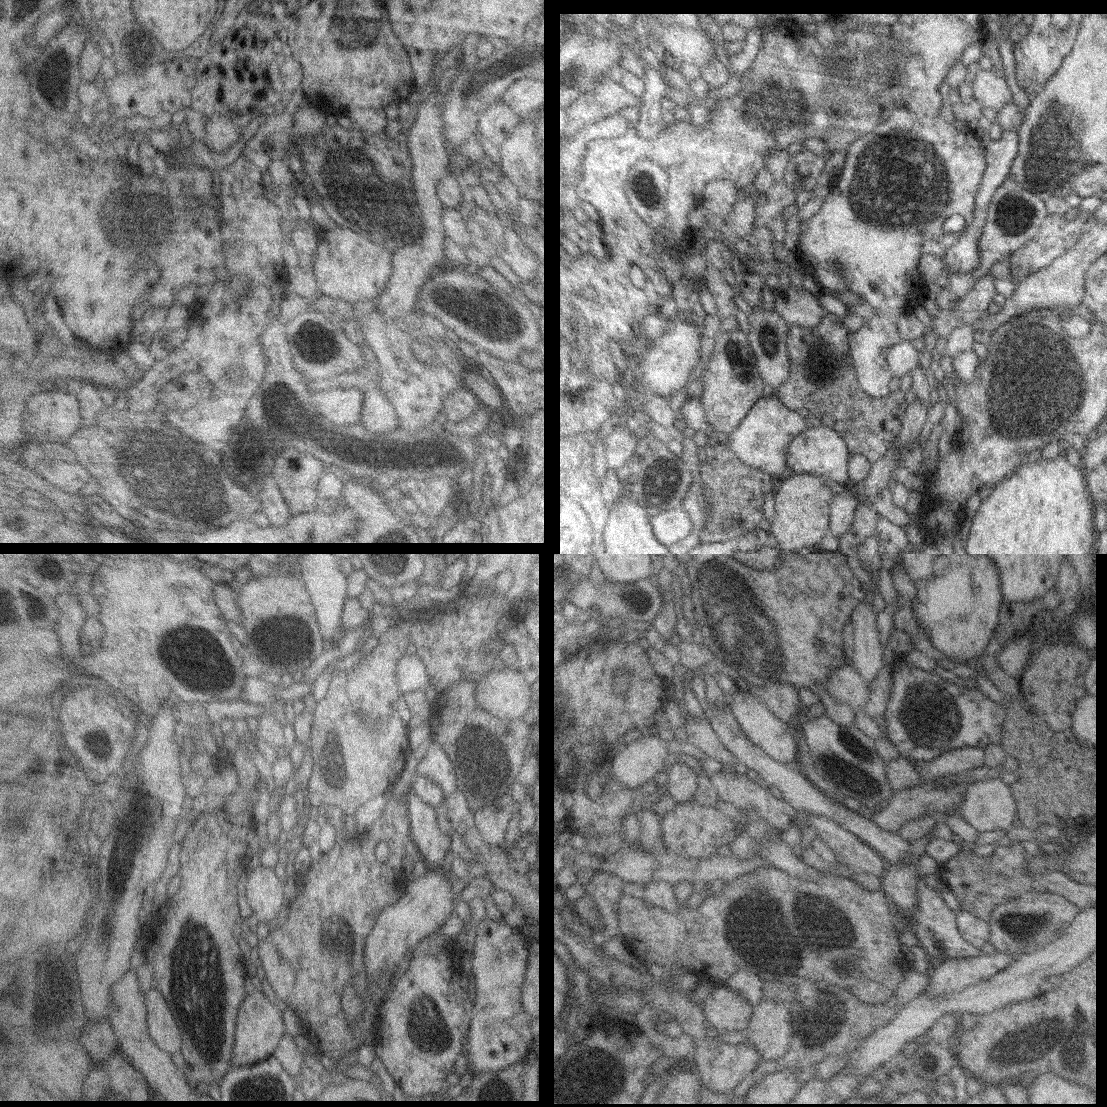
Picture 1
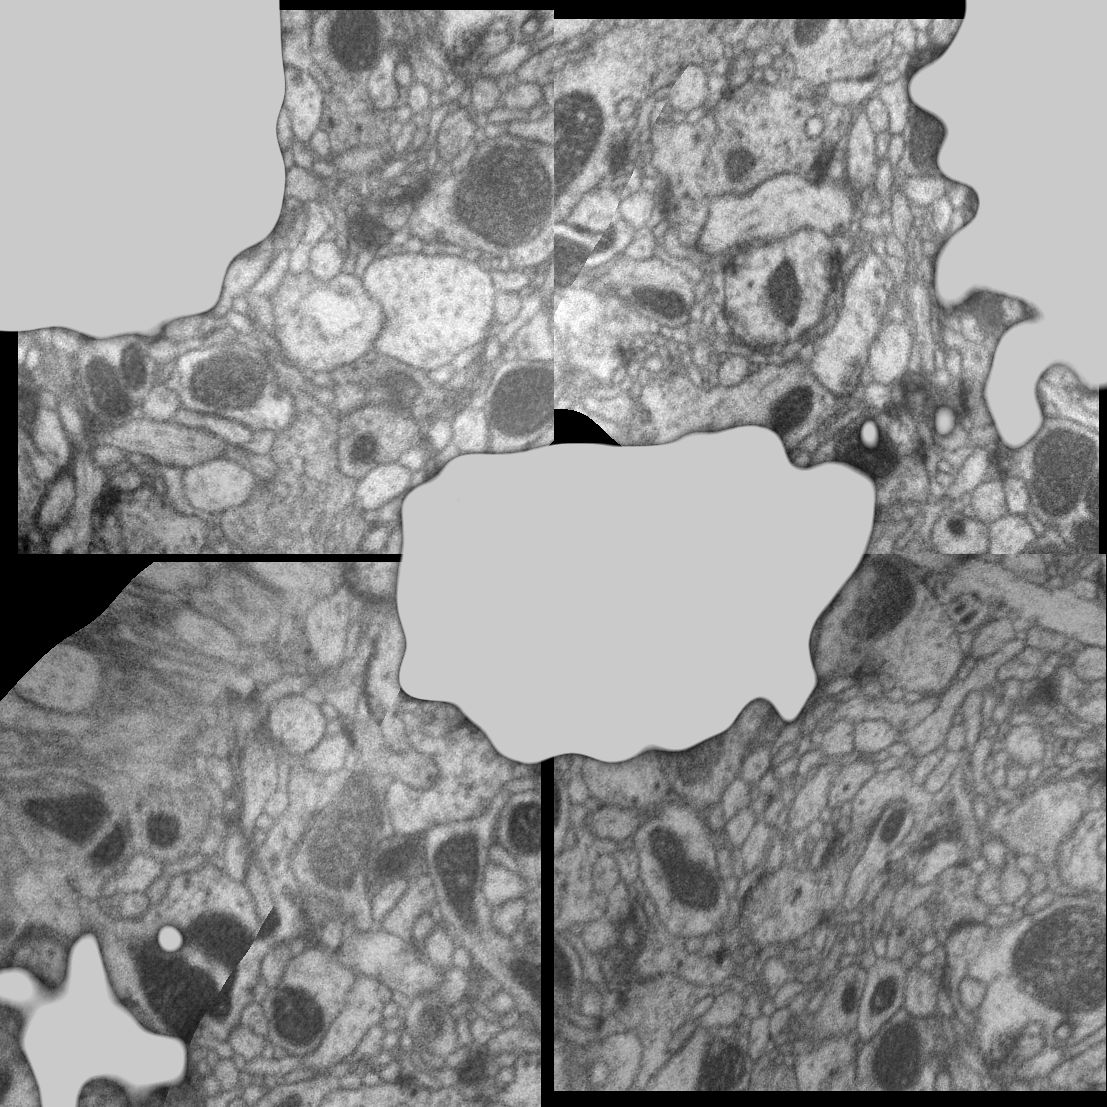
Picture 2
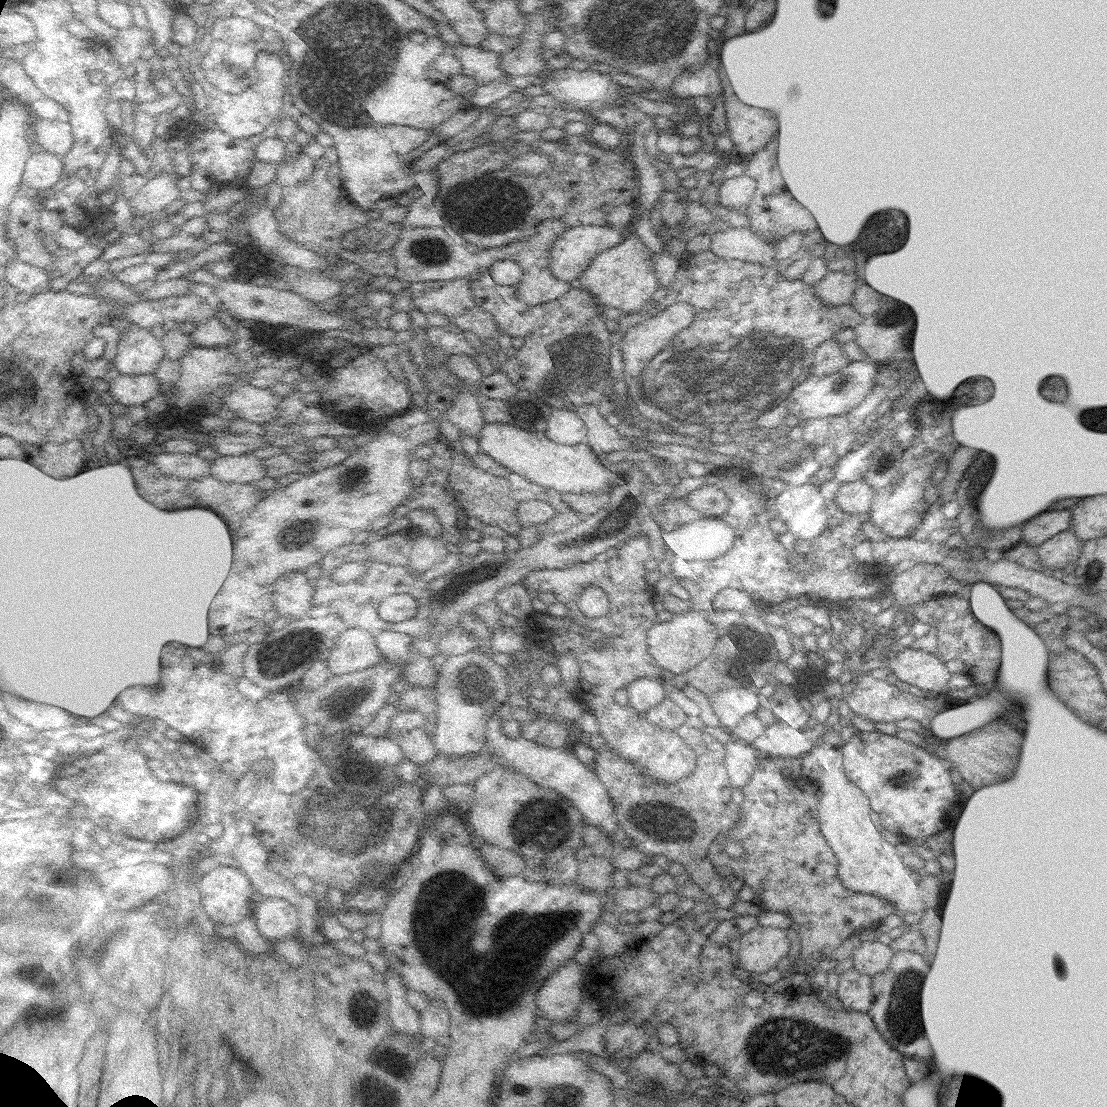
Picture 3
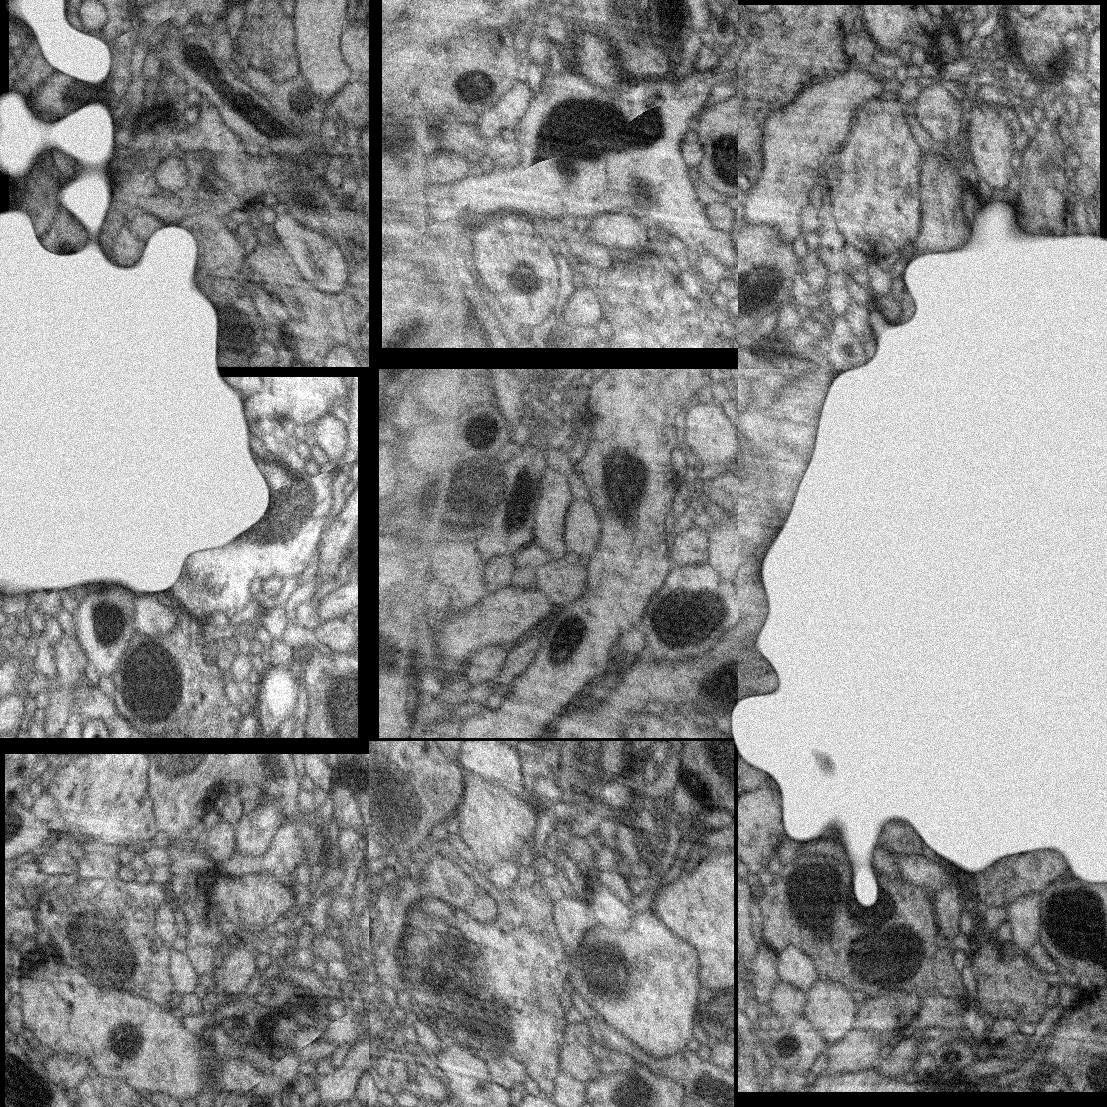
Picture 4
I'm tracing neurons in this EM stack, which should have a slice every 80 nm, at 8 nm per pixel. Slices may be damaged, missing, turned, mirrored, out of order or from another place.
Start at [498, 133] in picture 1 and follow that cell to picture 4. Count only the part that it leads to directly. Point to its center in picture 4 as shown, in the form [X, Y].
[222, 845]

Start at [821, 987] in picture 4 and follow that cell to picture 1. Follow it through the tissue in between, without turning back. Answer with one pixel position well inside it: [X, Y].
[773, 1028]

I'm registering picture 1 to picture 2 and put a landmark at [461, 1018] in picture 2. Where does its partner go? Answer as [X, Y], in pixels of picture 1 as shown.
[415, 528]

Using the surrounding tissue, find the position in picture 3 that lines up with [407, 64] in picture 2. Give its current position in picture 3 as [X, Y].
[494, 150]

